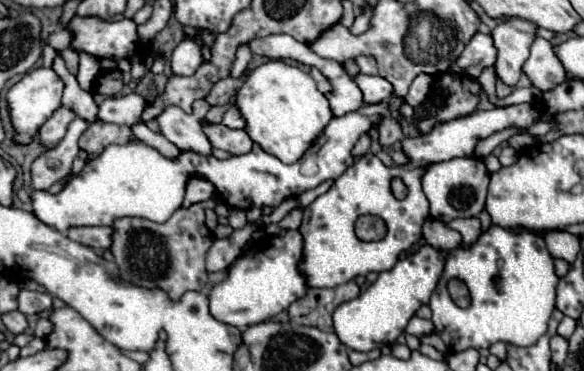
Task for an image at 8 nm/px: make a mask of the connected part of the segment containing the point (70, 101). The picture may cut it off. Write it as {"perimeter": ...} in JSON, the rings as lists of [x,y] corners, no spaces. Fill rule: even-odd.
{"perimeter":[[[57,52],[57,56],[55,56],[55,60],[53,60],[53,70],[55,70],[55,72],[63,78],[63,82],[65,82],[63,106],[69,108],[69,110],[73,110],[79,118],[83,118],[83,120],[87,120],[87,122],[95,122],[95,118],[97,118],[97,104],[95,104],[93,96],[91,96],[89,92],[85,92],[85,90],[79,86],[77,78],[67,72],[67,66],[65,66],[65,62],[63,62],[63,58],[61,58],[59,52]]]}

